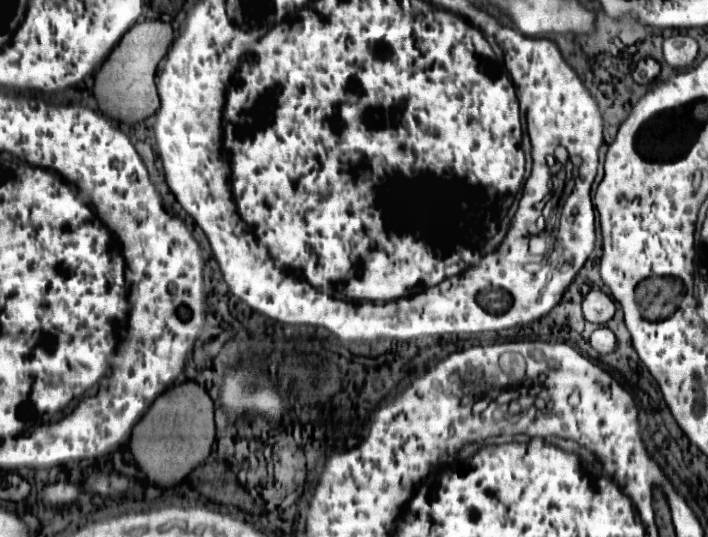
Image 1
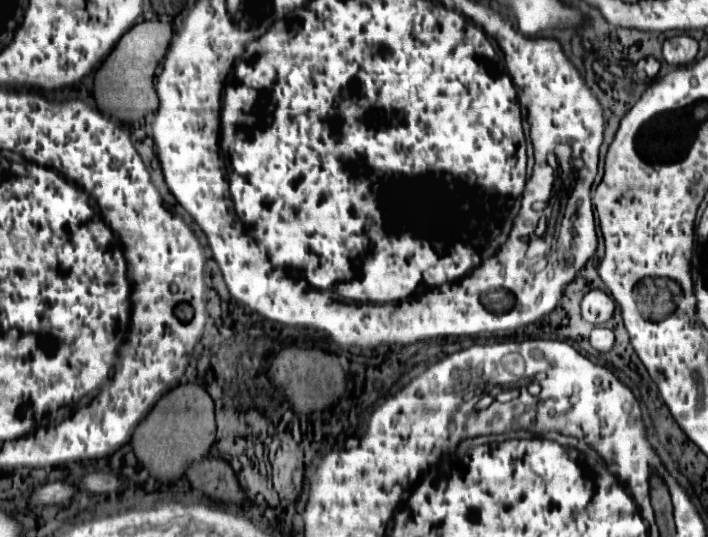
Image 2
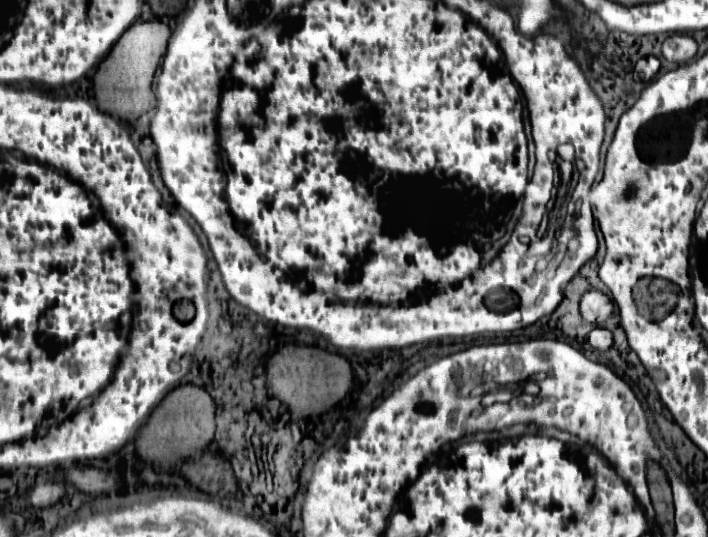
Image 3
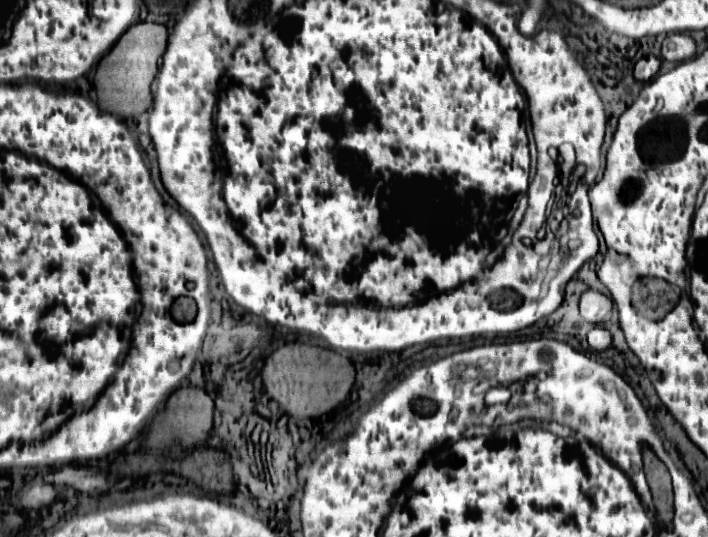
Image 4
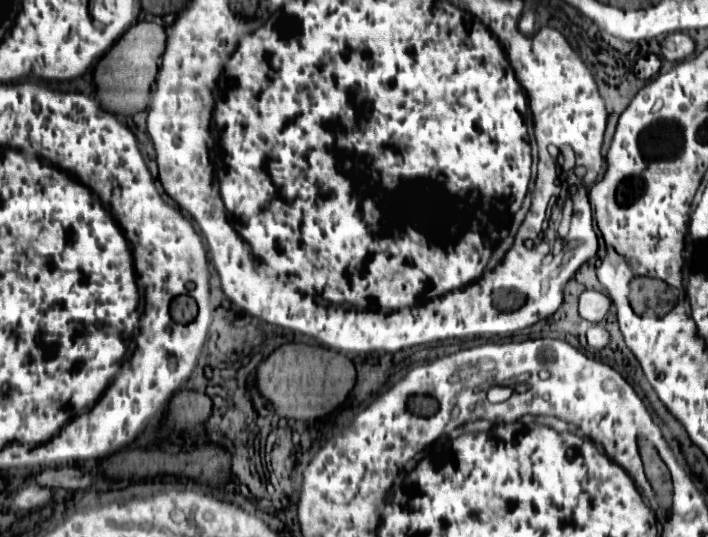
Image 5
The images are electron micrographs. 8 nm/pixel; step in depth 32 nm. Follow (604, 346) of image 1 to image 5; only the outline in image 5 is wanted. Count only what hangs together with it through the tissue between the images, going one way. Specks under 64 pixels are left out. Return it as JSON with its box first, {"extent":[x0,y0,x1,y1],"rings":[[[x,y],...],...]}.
{"extent":[586,324,608,348],"rings":[[[594,324],[594,326],[590,326],[588,328],[588,332],[586,332],[586,338],[588,338],[588,344],[592,346],[592,348],[604,348],[606,344],[608,344],[608,332],[606,332],[606,328],[602,326],[602,324]]]}

